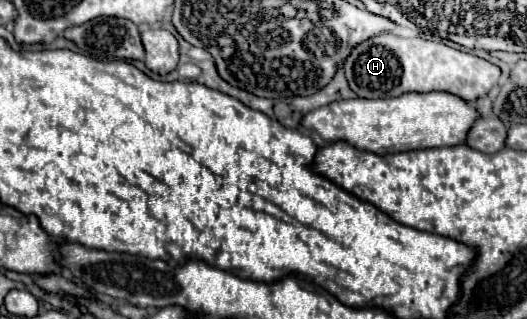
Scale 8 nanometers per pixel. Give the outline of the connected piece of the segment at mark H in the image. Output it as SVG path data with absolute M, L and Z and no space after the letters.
M379 34L359 44L345 62L345 76L349 88L361 98L391 98L405 92L443 90L475 102L497 86L501 70L473 54L455 50L447 44L425 38L403 38L395 34Z

